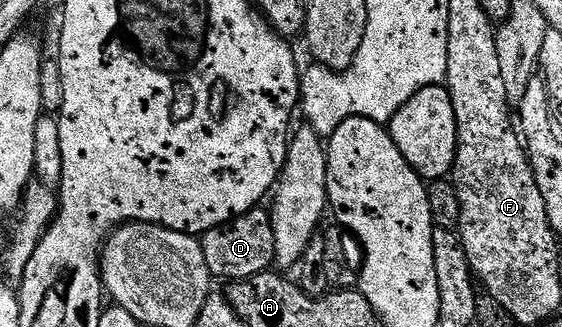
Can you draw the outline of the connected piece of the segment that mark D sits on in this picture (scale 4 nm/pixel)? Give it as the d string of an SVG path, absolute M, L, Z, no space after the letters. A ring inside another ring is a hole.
M256 207L248 213L234 217L223 225L213 227L202 234L201 244L205 263L212 278L223 280L223 283L249 279L253 275L268 272L275 265L275 248L277 235L273 235L273 219L266 208Z

